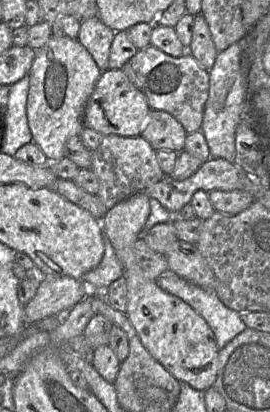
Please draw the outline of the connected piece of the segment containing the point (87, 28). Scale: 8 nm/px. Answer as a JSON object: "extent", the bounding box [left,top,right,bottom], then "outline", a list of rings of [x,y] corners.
{"extent":[78,16,115,71],"outline":[[[98,16],[81,22],[78,41],[88,50],[101,71],[109,69],[108,60],[114,36],[115,32]]]}

